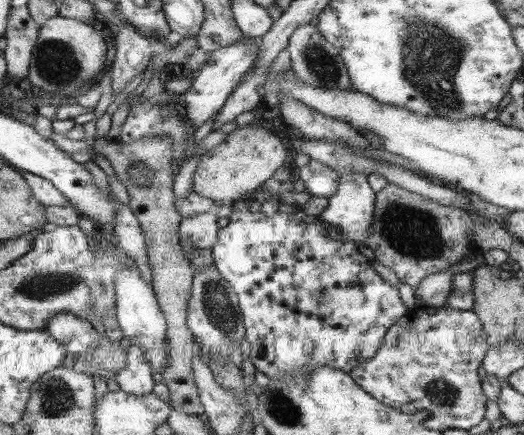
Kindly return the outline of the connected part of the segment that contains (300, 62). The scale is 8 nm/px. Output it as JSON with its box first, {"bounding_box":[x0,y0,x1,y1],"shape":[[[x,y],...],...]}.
{"bounding_box":[287,24,351,91],"shape":[[[306,24],[298,27],[290,35],[287,51],[290,52],[291,69],[300,79],[300,83],[310,87],[328,89],[328,91],[344,91],[351,88],[351,81],[343,63],[342,57],[338,54],[333,44],[327,42],[318,31],[318,26]]]}

